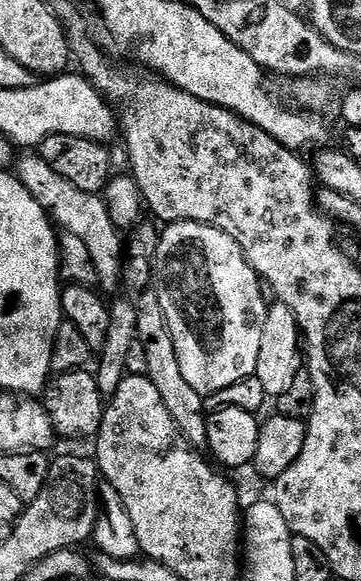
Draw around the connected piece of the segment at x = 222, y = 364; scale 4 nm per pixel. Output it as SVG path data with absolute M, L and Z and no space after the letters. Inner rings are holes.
M170 223L163 228L154 264L154 294L160 303L162 313L166 313L166 325L170 329L170 337L174 337L174 349L178 349L178 365L182 365L182 377L186 377L188 384L192 388L198 389L200 395L215 397L222 389L255 376L258 365L258 349L262 345L262 329L266 325L266 313L269 309L269 304L264 303L263 290L265 291L265 288L262 286L260 276L246 261L238 241L234 241L234 237L222 233L222 229L211 227L205 223Z

